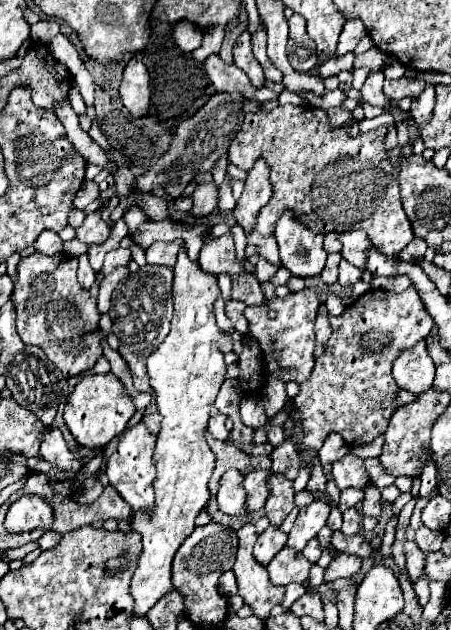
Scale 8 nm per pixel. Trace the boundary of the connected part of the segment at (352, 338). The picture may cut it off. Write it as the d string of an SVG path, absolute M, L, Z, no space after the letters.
M411 287L403 293L389 293L381 289L367 291L365 295L357 297L339 317L329 317L333 335L327 341L325 353L317 359L315 369L311 377L301 383L301 393L293 399L295 407L299 407L299 419L303 419L303 429L307 435L303 435L303 445L311 447L311 451L319 453L323 441L329 433L339 433L349 447L363 447L375 441L379 435L385 433L391 415L399 409L397 397L399 397L399 385L395 383L391 375L393 361L399 357L401 351L415 347L433 327L431 315L427 315L427 309L423 307L423 301L419 299L417 291Z

